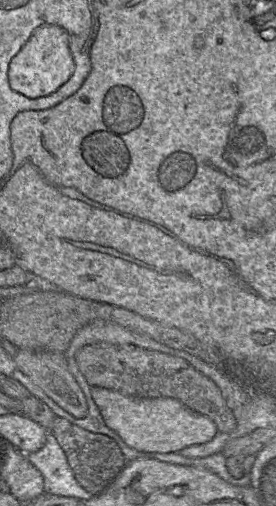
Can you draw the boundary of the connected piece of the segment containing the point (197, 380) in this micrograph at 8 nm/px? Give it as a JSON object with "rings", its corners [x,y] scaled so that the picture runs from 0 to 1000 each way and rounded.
{"rings":[[[330,680],[275,698],[275,715],[330,765],[370,765],[493,787],[627,787],[761,826],[790,854],[837,856],[859,832],[793,765],[674,711],[478,682]]]}

